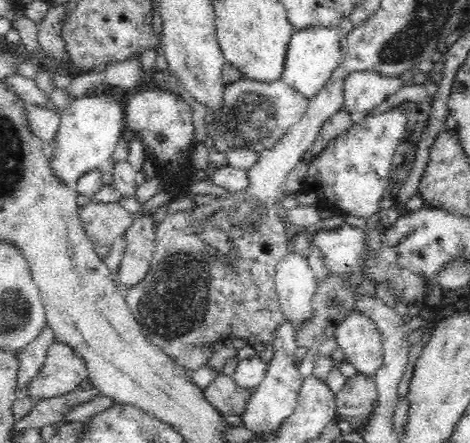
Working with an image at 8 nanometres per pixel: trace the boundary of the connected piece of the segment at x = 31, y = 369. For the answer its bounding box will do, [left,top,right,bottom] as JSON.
[17,324,57,396]

